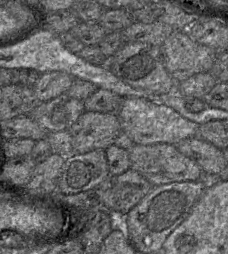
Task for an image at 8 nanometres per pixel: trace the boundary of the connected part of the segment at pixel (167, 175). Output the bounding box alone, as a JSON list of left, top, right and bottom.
[129,143,204,186]

